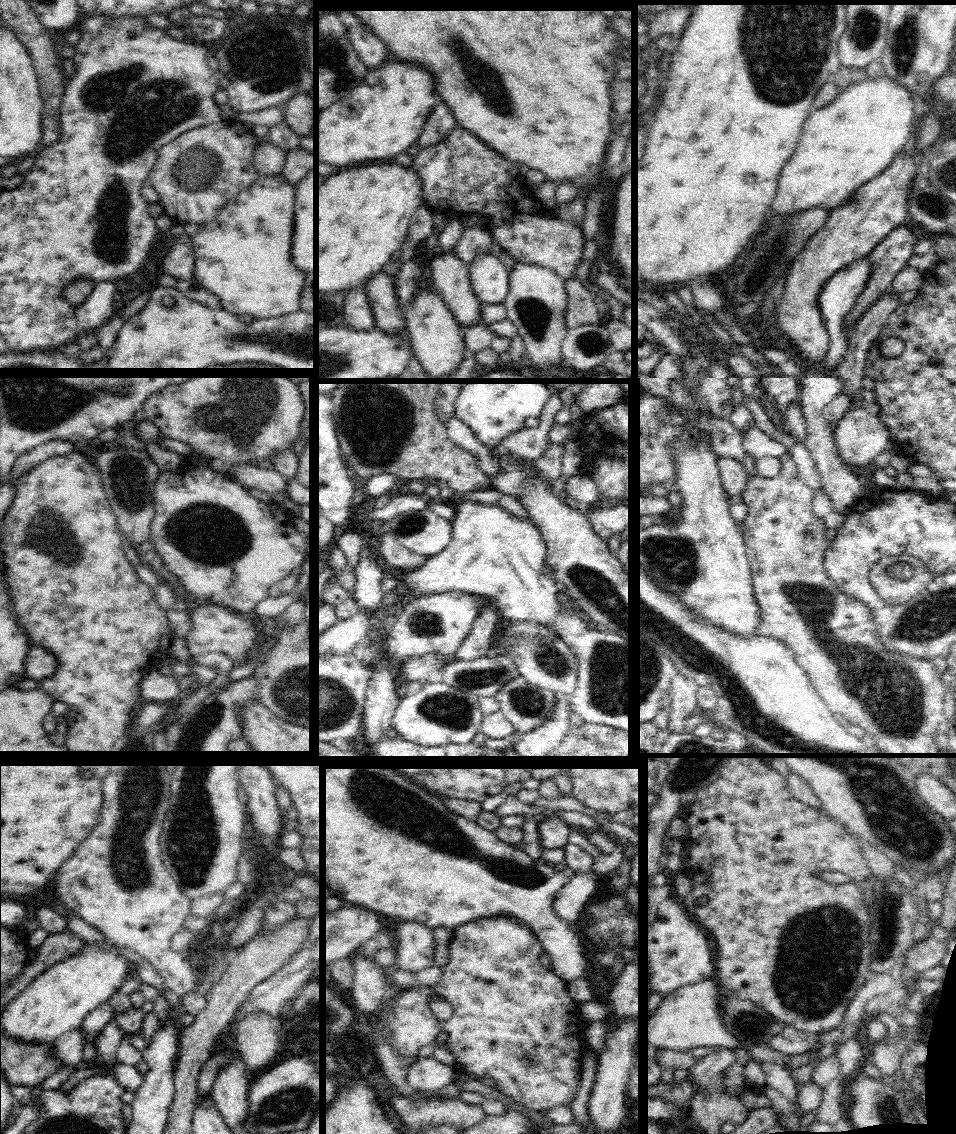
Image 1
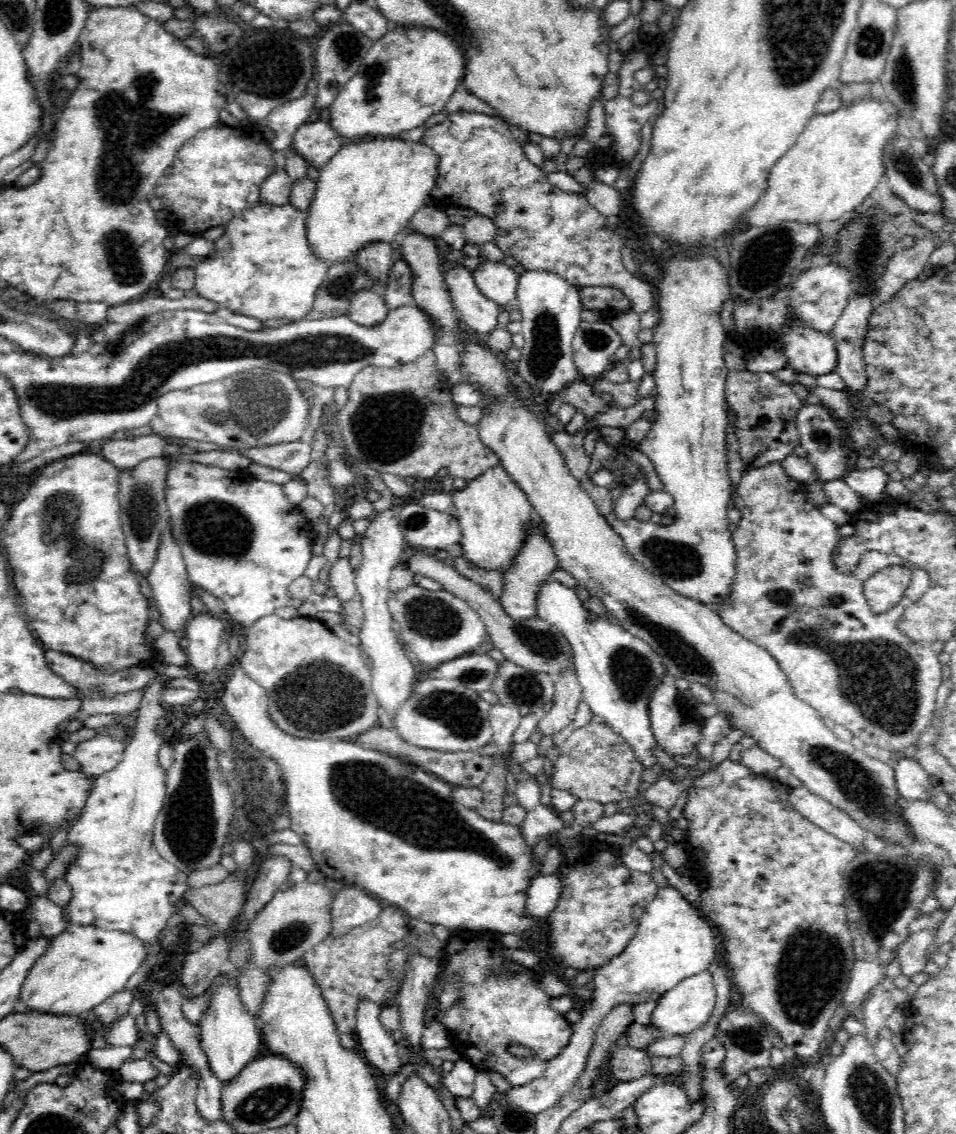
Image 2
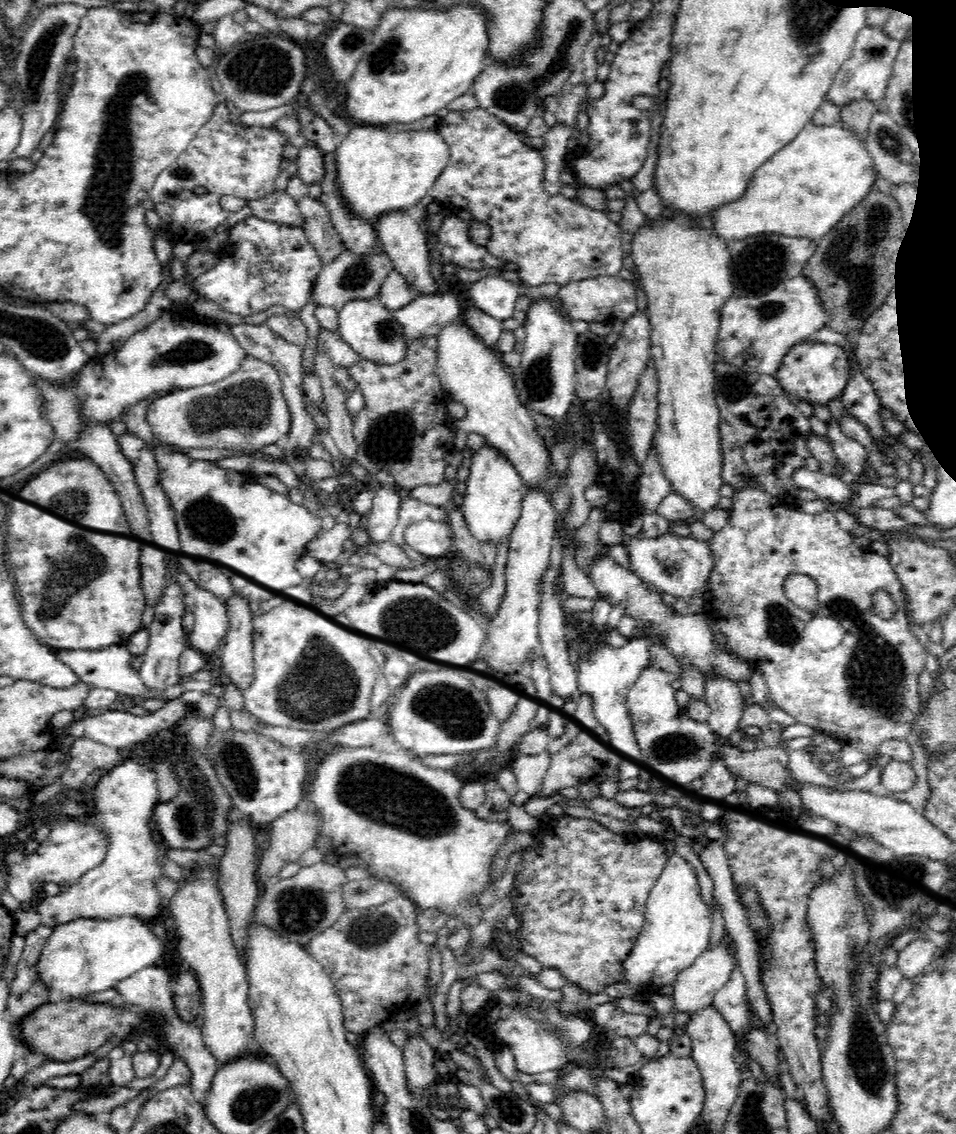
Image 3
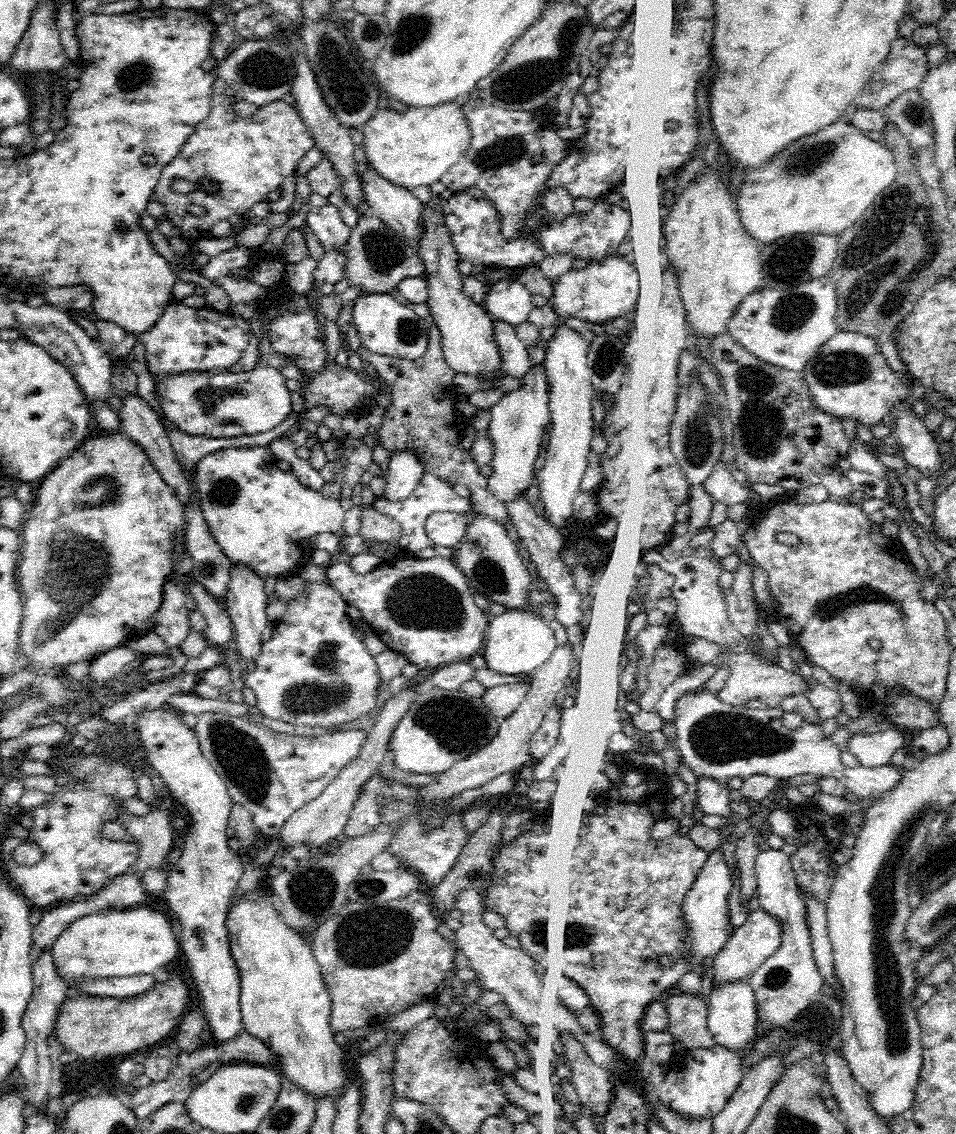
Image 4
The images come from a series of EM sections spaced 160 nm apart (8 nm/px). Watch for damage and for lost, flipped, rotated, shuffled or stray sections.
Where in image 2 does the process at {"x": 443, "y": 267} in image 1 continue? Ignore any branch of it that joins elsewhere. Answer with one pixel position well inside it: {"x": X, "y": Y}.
{"x": 477, "y": 312}

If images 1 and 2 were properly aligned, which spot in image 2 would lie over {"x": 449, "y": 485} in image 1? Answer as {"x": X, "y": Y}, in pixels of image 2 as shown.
{"x": 458, "y": 479}

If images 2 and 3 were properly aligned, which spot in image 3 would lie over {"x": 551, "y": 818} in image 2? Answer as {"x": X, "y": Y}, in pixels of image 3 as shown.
{"x": 555, "y": 809}

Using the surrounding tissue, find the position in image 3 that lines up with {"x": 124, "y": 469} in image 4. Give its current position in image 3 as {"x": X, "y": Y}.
{"x": 102, "y": 476}

